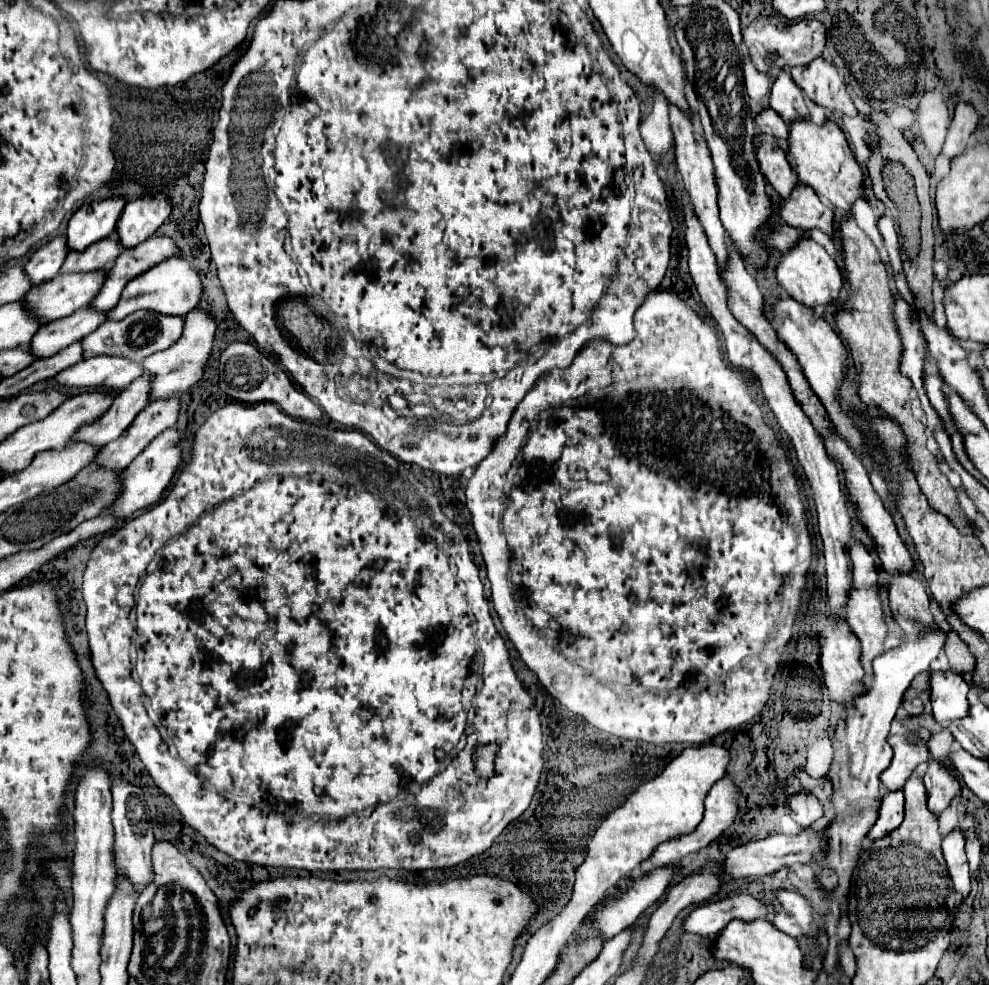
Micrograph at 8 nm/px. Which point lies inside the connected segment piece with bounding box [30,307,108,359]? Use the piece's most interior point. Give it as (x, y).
(56, 335)

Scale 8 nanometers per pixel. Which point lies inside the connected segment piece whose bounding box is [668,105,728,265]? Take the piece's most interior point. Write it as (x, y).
(695, 167)

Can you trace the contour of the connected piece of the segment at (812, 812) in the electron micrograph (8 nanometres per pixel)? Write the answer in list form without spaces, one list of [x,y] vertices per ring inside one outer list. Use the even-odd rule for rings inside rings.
[[[800,789],[800,791],[792,793],[792,797],[788,797],[786,809],[800,827],[810,827],[814,821],[818,821],[824,815],[820,801],[812,793],[804,793],[804,789]]]

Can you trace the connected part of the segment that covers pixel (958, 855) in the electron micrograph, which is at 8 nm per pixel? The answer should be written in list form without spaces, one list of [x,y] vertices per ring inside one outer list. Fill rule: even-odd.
[[[954,829],[950,835],[946,835],[942,839],[942,853],[944,853],[946,865],[948,865],[952,883],[954,883],[954,891],[958,895],[962,895],[962,899],[966,899],[970,893],[970,871],[968,871],[968,863],[966,863],[964,843],[956,843],[956,837],[962,837],[962,841],[964,841],[964,835],[960,829],[958,831]]]

